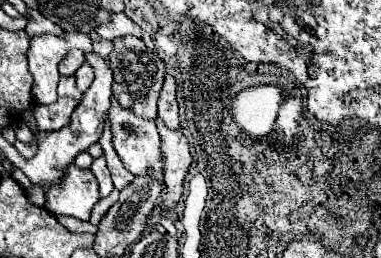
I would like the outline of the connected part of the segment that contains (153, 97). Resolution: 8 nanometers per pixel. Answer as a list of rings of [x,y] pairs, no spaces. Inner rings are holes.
[[[117,37],[113,41],[115,49],[109,55],[109,67],[113,71],[113,97],[123,109],[131,109],[137,117],[155,121],[157,119],[157,97],[165,77],[165,63],[139,37]]]

